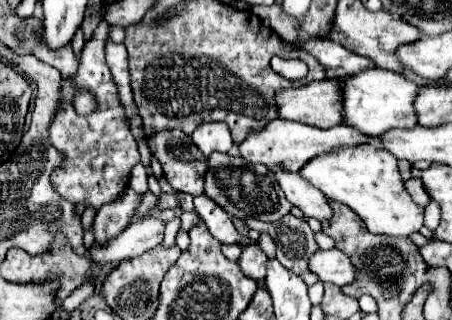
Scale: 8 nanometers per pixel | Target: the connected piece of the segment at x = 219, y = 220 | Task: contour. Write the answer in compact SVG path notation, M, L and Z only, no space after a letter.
M205 195L195 197L195 211L199 213L199 217L203 219L203 223L207 225L209 233L219 239L221 243L243 243L243 245L253 245L255 241L249 237L243 237L231 217L227 215L227 211L223 211L213 199L207 199Z

